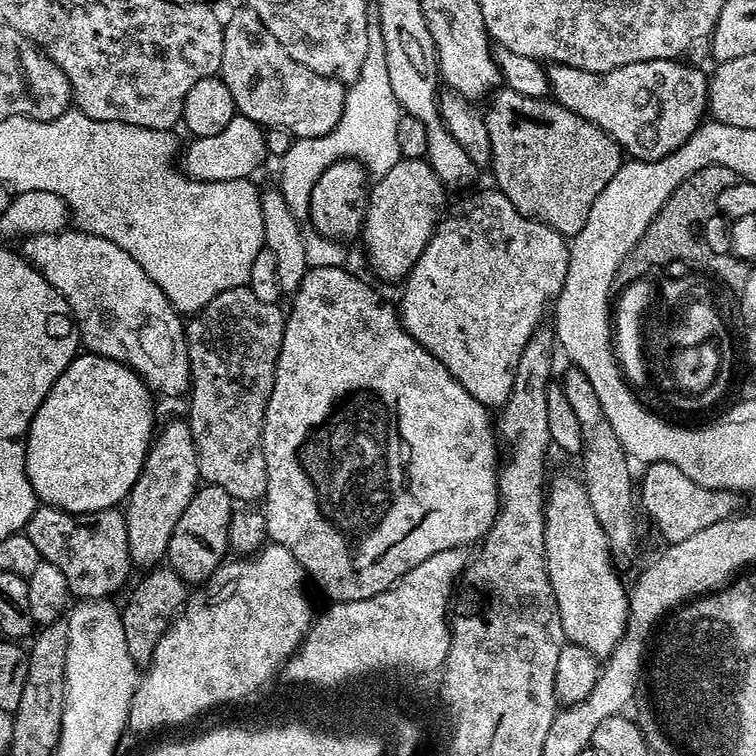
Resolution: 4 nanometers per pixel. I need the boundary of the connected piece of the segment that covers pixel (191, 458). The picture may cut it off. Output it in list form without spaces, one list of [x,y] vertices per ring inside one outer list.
[[[178,422],[168,425],[164,432],[157,437],[155,443],[149,447],[144,468],[132,487],[126,501],[126,519],[128,522],[128,559],[143,570],[157,567],[168,555],[168,543],[174,534],[174,526],[178,526],[178,518],[190,506],[190,502],[198,495],[198,481],[200,480],[200,466],[196,463],[196,442],[192,429],[187,423]]]

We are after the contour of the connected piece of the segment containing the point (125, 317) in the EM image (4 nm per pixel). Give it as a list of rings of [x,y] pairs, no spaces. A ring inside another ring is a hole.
[[[63,230],[49,236],[29,236],[23,244],[22,252],[28,263],[44,273],[46,279],[64,295],[64,301],[72,312],[79,343],[83,347],[85,344],[88,347],[85,349],[91,355],[105,356],[111,360],[117,360],[119,364],[128,365],[133,372],[139,372],[140,379],[148,387],[160,384],[160,388],[164,388],[164,398],[184,396],[180,390],[185,388],[184,372],[190,376],[194,372],[192,364],[184,368],[184,356],[180,356],[180,352],[190,352],[190,348],[180,348],[180,328],[185,321],[176,324],[181,313],[177,312],[172,316],[174,312],[168,312],[172,304],[171,302],[164,304],[166,300],[160,300],[163,290],[156,292],[158,286],[152,288],[155,282],[148,284],[151,279],[144,280],[145,276],[140,276],[142,266],[138,266],[138,262],[132,264],[134,258],[128,260],[130,254],[126,254],[126,250],[122,250],[106,238],[92,236],[89,232],[79,230]]]

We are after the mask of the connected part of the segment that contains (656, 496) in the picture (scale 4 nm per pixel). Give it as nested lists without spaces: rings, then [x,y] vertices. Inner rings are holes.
[[[649,463],[644,476],[644,485],[639,485],[638,500],[644,503],[644,508],[656,519],[656,524],[667,537],[675,542],[690,538],[690,534],[698,534],[711,524],[729,519],[737,511],[737,493],[721,492],[718,488],[703,488],[691,481],[678,467],[665,463]],[[736,508],[736,509],[735,509]]]

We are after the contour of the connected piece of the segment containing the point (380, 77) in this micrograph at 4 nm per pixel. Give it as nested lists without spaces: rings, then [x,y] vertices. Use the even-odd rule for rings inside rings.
[[[378,30],[369,31],[369,48],[361,74],[345,93],[342,118],[334,126],[334,130],[318,138],[293,139],[288,152],[282,157],[284,169],[280,172],[278,182],[288,205],[300,208],[303,202],[309,202],[321,176],[343,160],[357,162],[376,178],[389,173],[402,158],[398,140],[400,116],[402,117],[402,109],[397,96],[390,90],[389,70],[385,64],[385,46],[381,34]]]

